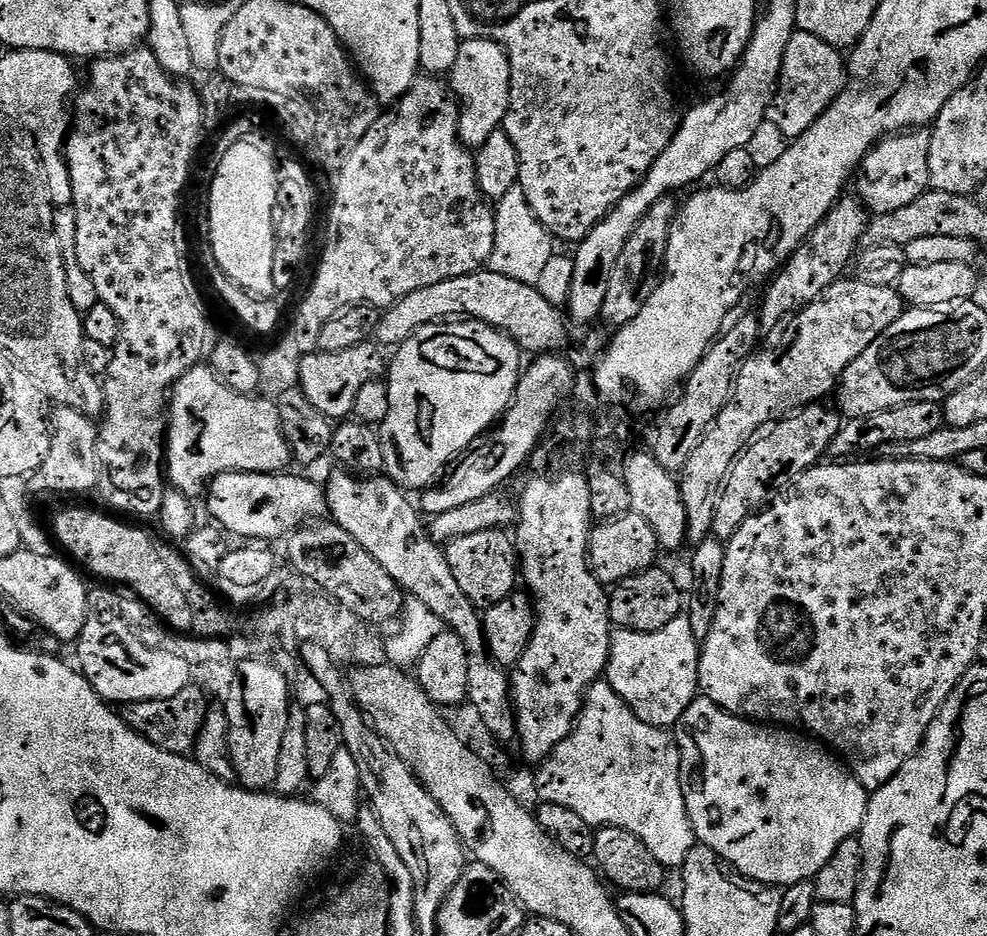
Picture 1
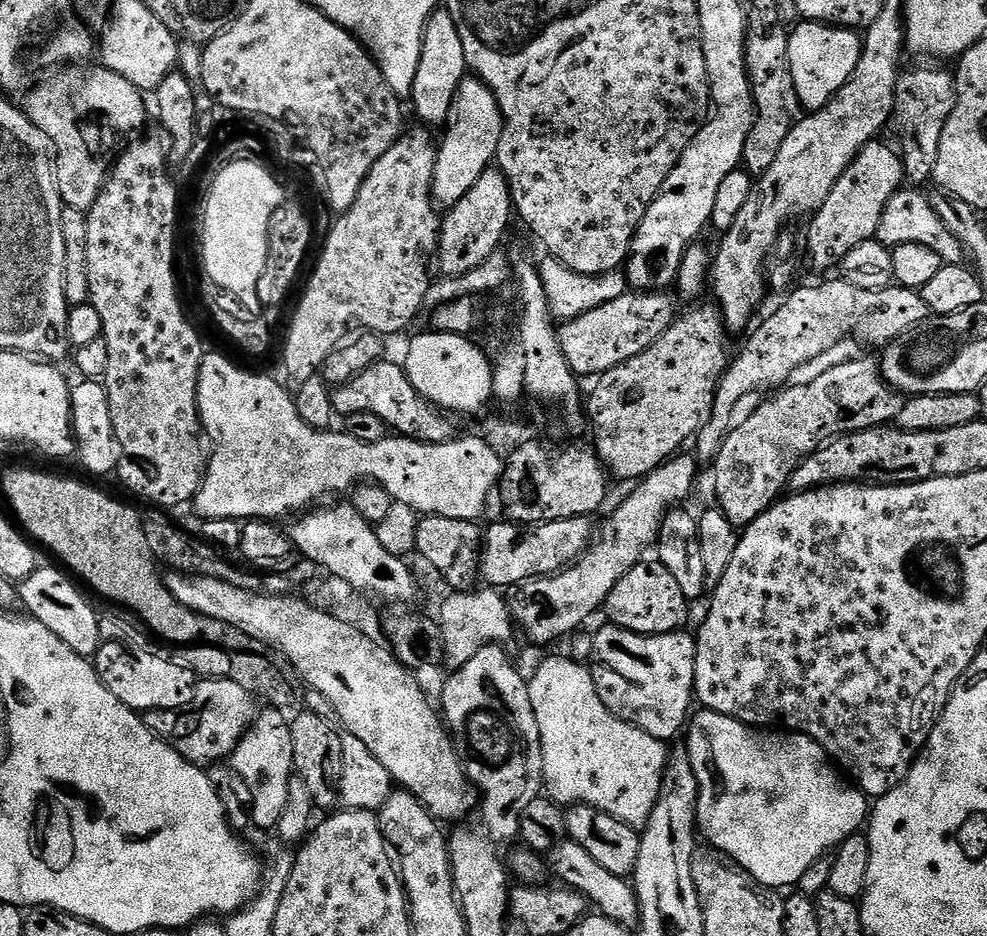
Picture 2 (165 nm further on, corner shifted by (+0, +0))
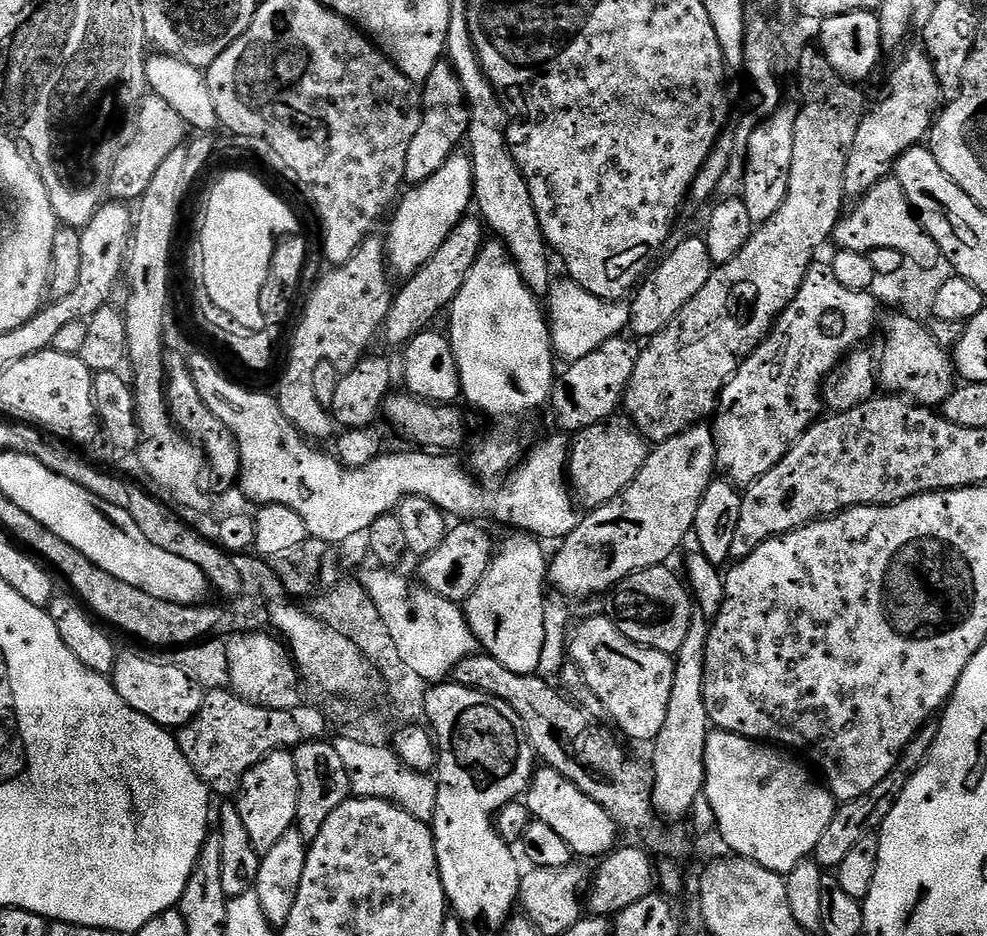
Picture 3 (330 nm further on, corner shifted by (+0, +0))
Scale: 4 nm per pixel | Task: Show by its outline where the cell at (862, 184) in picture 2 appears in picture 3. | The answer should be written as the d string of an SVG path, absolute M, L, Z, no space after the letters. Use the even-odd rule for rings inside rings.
M905 47L899 53L900 57L892 64L888 72L888 81L884 84L884 97L876 104L876 109L865 111L862 122L858 126L858 134L854 134L854 143L850 145L848 157L846 158L846 178L844 179L844 190L849 197L859 198L865 196L879 180L885 180L895 169L896 160L907 148L917 147L920 140L929 135L932 125L942 108L942 89L938 78L934 74L934 66L930 62L928 53L923 47Z

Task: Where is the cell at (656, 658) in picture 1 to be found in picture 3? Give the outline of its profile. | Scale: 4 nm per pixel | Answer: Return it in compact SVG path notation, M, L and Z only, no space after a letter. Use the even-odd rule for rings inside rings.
M607 615L581 620L570 636L570 660L577 664L584 676L586 686L598 696L607 712L607 719L613 720L632 740L654 742L666 726L666 710L670 706L670 690L674 690L675 659L667 652L659 652L641 644L630 642L609 620Z

